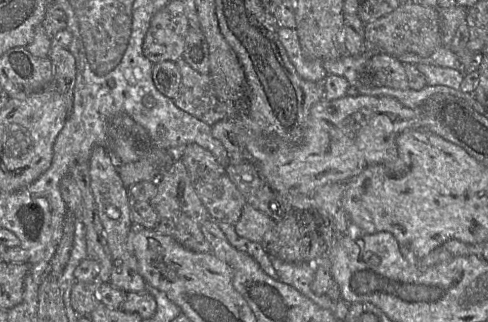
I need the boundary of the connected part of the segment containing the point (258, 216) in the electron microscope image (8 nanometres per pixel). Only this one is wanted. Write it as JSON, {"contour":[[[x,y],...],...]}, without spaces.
{"contour":[[[246,203],[234,227],[239,236],[254,242],[262,243],[265,235],[272,231],[275,225],[276,221]]]}

